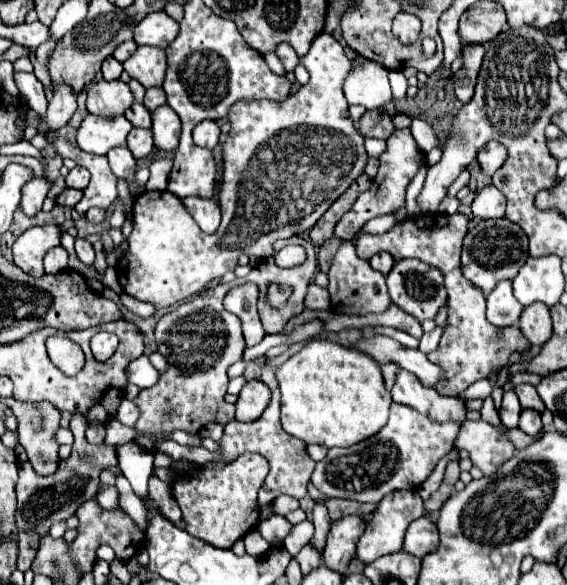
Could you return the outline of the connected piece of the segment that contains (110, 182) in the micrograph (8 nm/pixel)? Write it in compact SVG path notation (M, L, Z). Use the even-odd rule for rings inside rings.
M46 132L44 136L54 136L54 148L62 158L72 158L78 166L88 168L88 172L92 174L90 184L84 190L84 198L74 206L80 214L86 214L88 208L98 206L102 210L108 210L112 206L112 202L118 198L116 192L116 176L112 174L110 166L108 166L108 158L106 156L92 156L84 150L80 150L76 144L70 144L64 136L60 136L58 132Z

